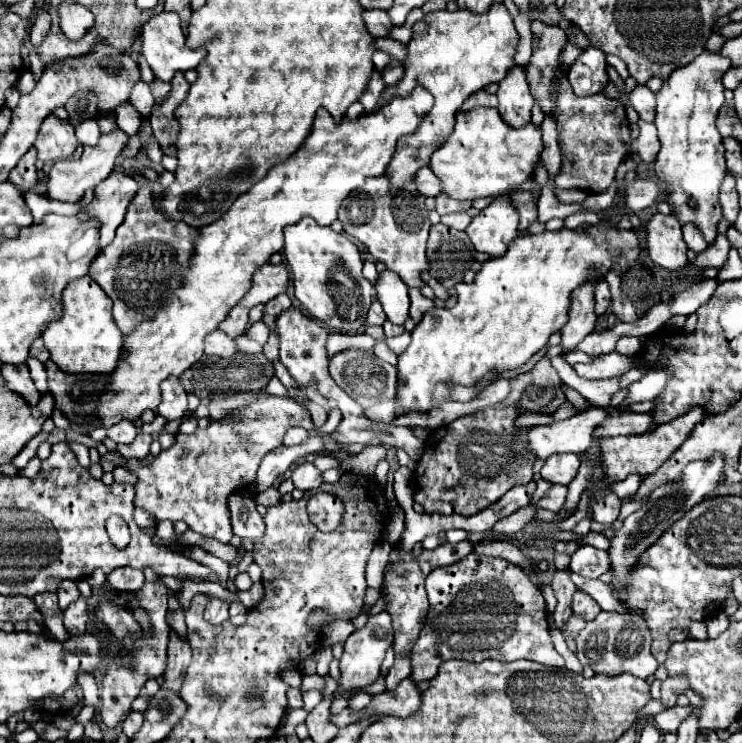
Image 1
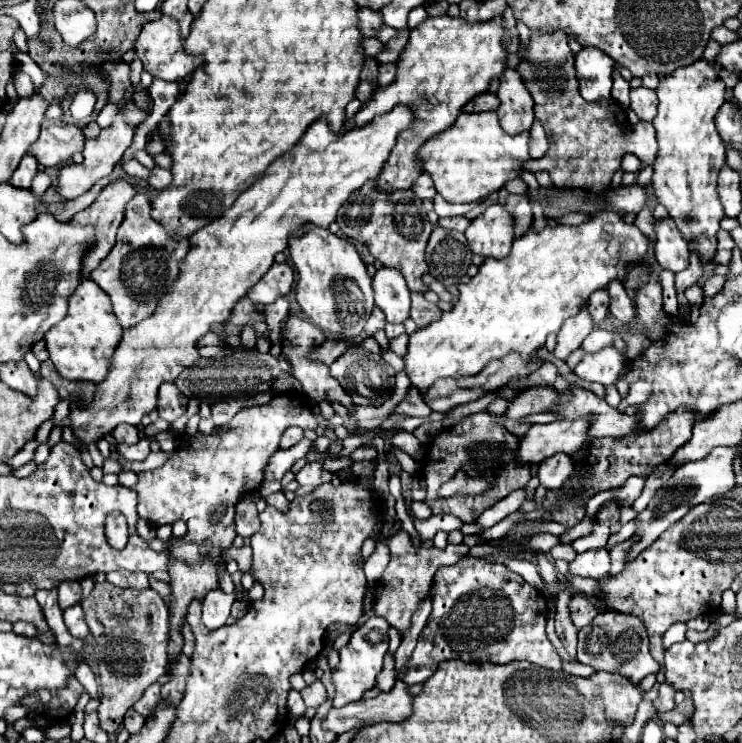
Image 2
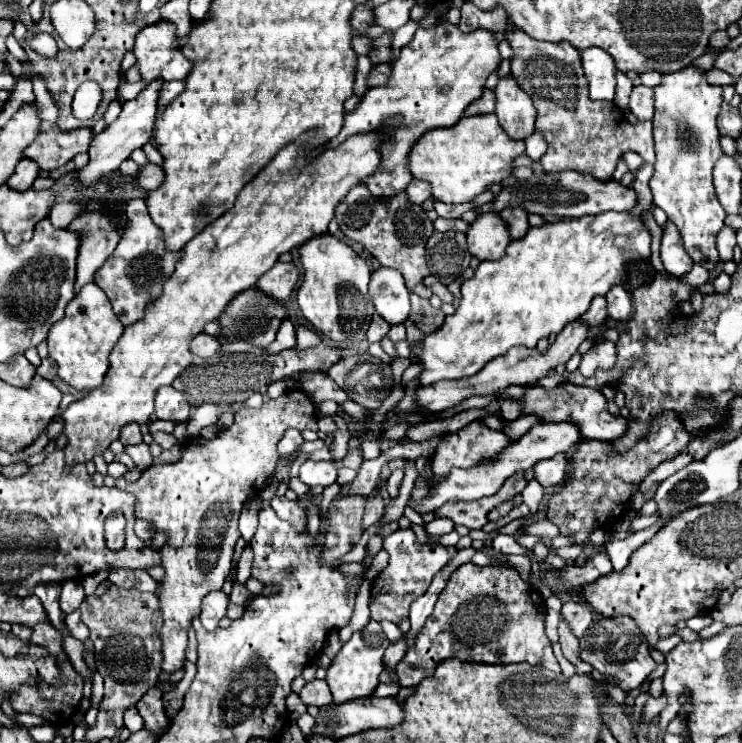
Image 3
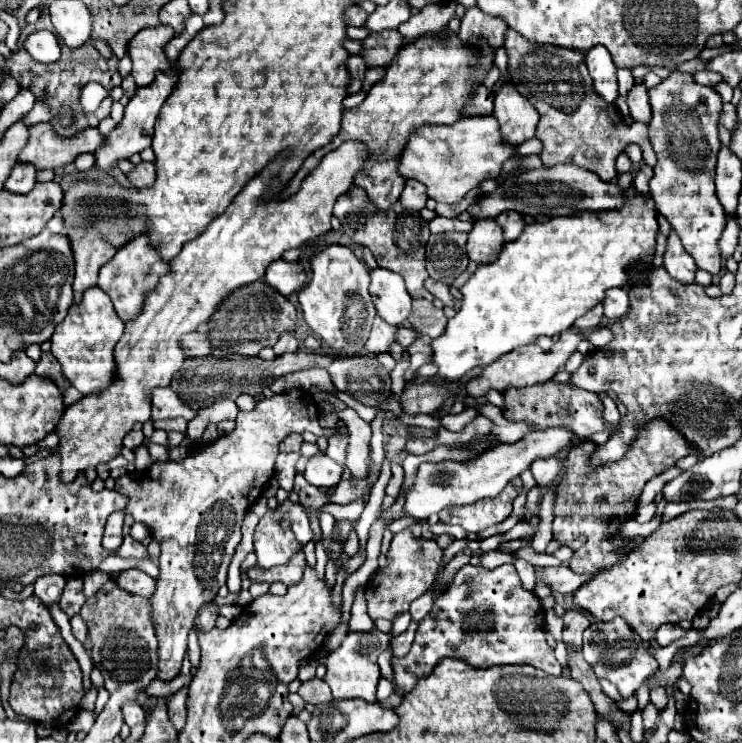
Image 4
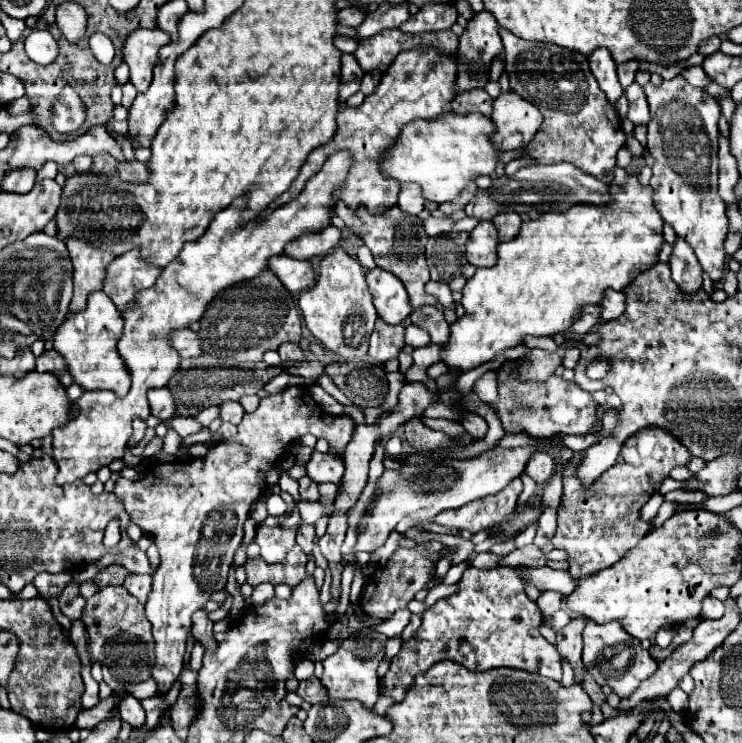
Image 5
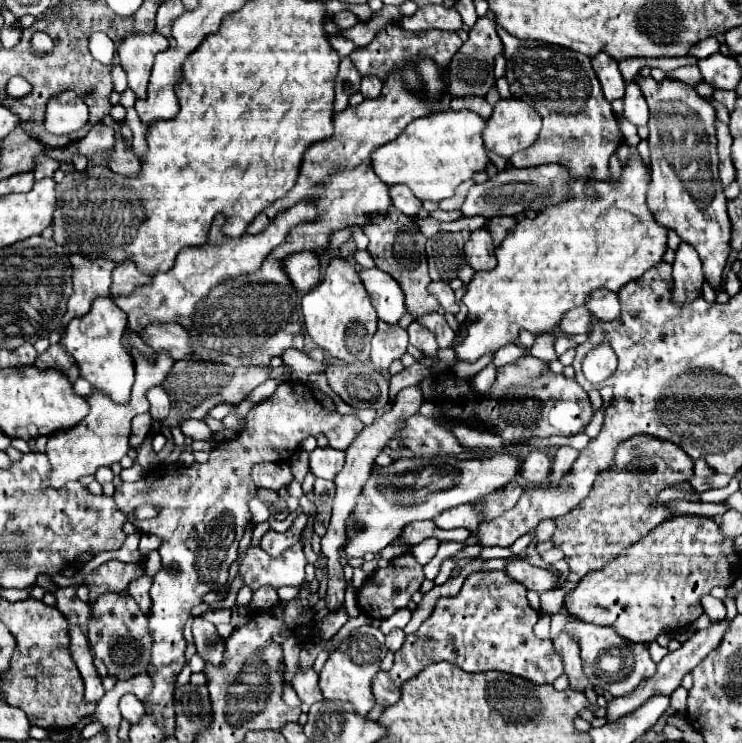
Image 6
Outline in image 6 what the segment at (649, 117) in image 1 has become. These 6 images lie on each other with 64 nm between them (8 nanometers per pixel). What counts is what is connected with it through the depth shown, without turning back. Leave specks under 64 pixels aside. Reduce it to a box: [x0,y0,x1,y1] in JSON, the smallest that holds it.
[624,82,648,126]

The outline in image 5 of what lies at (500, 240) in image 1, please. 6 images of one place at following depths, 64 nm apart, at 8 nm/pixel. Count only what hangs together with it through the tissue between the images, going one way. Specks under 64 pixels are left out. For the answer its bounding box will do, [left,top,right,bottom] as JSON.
[466,222,500,268]

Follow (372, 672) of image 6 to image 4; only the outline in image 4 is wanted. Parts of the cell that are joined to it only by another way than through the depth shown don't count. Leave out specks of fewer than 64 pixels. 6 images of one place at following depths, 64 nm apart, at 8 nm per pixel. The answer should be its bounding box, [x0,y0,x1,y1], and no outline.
[324,628,390,702]

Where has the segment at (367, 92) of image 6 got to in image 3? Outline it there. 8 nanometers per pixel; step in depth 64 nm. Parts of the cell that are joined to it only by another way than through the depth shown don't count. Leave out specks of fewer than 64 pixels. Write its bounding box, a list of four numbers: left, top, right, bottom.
[368,64,392,86]

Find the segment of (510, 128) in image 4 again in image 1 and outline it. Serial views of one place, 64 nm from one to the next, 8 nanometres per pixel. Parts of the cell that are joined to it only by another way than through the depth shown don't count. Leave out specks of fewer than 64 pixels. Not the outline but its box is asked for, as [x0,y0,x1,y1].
[496,66,534,128]

